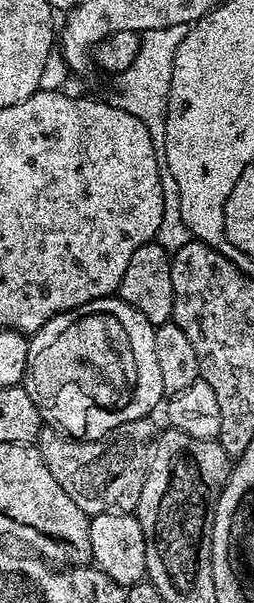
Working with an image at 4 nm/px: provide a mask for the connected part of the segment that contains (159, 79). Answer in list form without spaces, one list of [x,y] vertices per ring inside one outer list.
[[[180,23],[170,25],[164,29],[149,29],[142,34],[137,59],[129,63],[124,73],[118,74],[119,93],[123,96],[122,104],[149,131],[149,139],[153,139],[153,151],[157,155],[157,163],[160,167],[166,166],[165,159],[165,119],[167,118],[167,100],[169,99],[169,87],[173,75],[173,59],[177,55],[177,47],[181,39],[185,39],[188,26]]]

